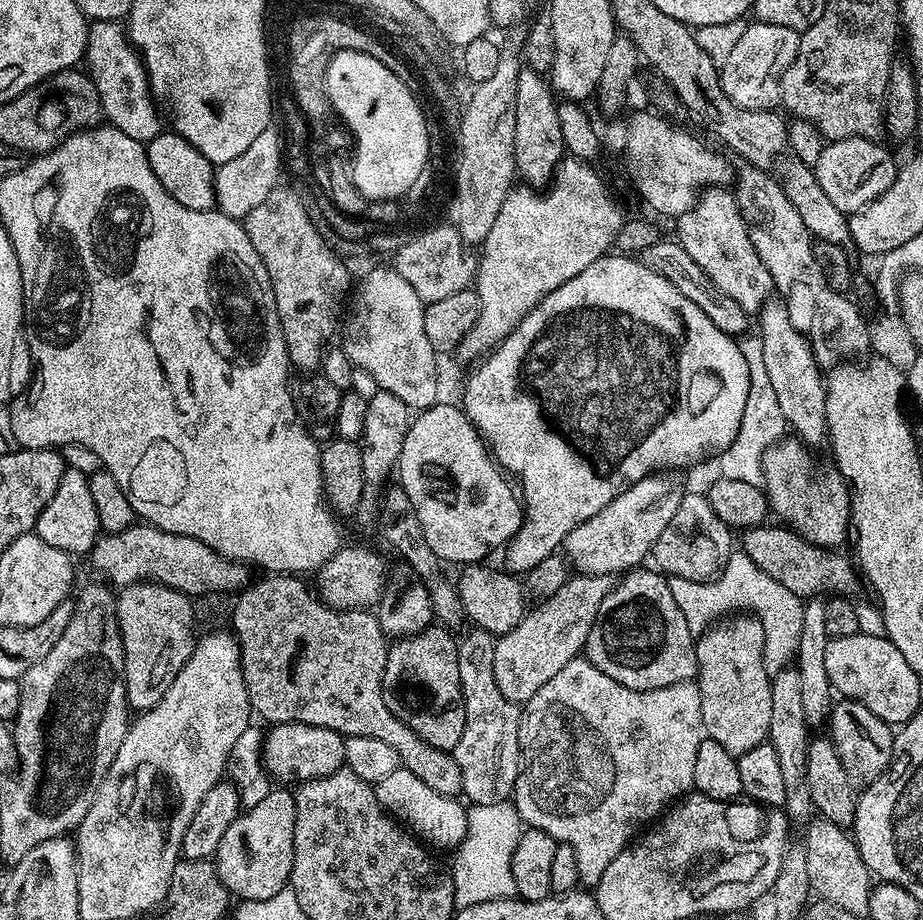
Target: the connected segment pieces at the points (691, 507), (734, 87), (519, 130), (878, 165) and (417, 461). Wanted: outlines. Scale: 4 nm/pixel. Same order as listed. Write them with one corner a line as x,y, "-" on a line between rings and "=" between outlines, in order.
688,490
678,502
678,511
674,518
670,518
670,526
658,534
658,542
654,542
650,556
653,561
656,559
655,567
665,577
677,576
690,582
706,582
713,580
726,566
734,551
732,536
733,529
722,522
718,514
714,514
707,495
703,491
=
752,22
735,43
734,50
719,65
720,85
734,102
750,110
772,110
780,104
780,79
798,54
801,33
795,28
=
521,67
518,74
518,98
514,102
516,171
525,185
537,190
551,185
552,177
556,175
557,164
566,156
562,126
558,120
557,103
557,97
549,81
533,68
=
848,136
845,140
825,143
814,165
818,186
822,186
826,198
830,198
830,202
845,214
857,212
874,202
894,182
897,161
892,161
891,154
876,143
880,142
867,136
=
437,402
411,417
406,442
402,442
399,476
399,487
406,490
422,522
430,550
449,565
487,561
495,548
515,541
524,527
524,506
517,489
508,485
509,477
498,467
463,407

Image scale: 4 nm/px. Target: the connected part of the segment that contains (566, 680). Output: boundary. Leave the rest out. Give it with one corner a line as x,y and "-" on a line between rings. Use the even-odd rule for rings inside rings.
587,658
566,662
566,666
562,666
562,670
558,670
558,674
554,674
554,678
550,678
550,682
546,682
546,686
538,690
538,694
534,694
534,698
526,701
520,713
520,773
514,789
517,814
527,827
542,830
561,844
574,846
574,854
578,854
578,874
581,885
595,886
598,878
602,878
602,870
606,870
606,866
610,866
610,862
618,858
622,849
629,847
631,840
628,839
643,824
650,823
673,802
679,801
685,794
693,791
694,758
698,758
698,746
704,735
699,683
687,680
678,682
674,686
639,692
630,690
630,686
622,686
622,682
614,682
610,674
602,674
602,670
598,670
598,666
594,666

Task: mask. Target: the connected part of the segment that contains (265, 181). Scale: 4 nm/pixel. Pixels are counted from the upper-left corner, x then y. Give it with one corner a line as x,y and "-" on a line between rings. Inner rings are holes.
268,127
250,142
250,147
242,154
217,167
215,178
216,206
229,219
242,220
250,210
260,206
281,180
283,171
283,137
273,127

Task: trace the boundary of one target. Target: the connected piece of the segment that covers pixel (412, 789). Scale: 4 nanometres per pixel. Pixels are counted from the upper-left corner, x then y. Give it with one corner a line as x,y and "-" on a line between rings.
400,767
394,770
394,774
382,778
382,782
378,782
374,787
380,807
397,821
408,820
407,827
418,834
421,841
452,850
466,838
468,808
460,805
461,801
455,796
438,794
438,790
426,786
422,778
414,778
410,770

